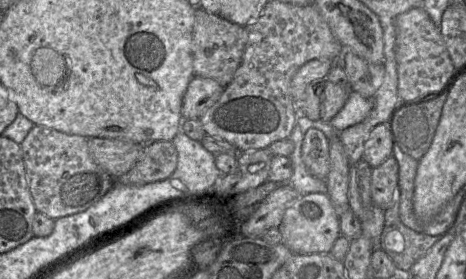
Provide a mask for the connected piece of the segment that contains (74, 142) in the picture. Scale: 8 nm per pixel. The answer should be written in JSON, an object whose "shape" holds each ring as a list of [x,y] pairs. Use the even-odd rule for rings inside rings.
{"shape":[[[34,125],[21,144],[30,193],[38,212],[56,220],[83,212],[114,185],[109,175],[91,156],[88,139]]]}

